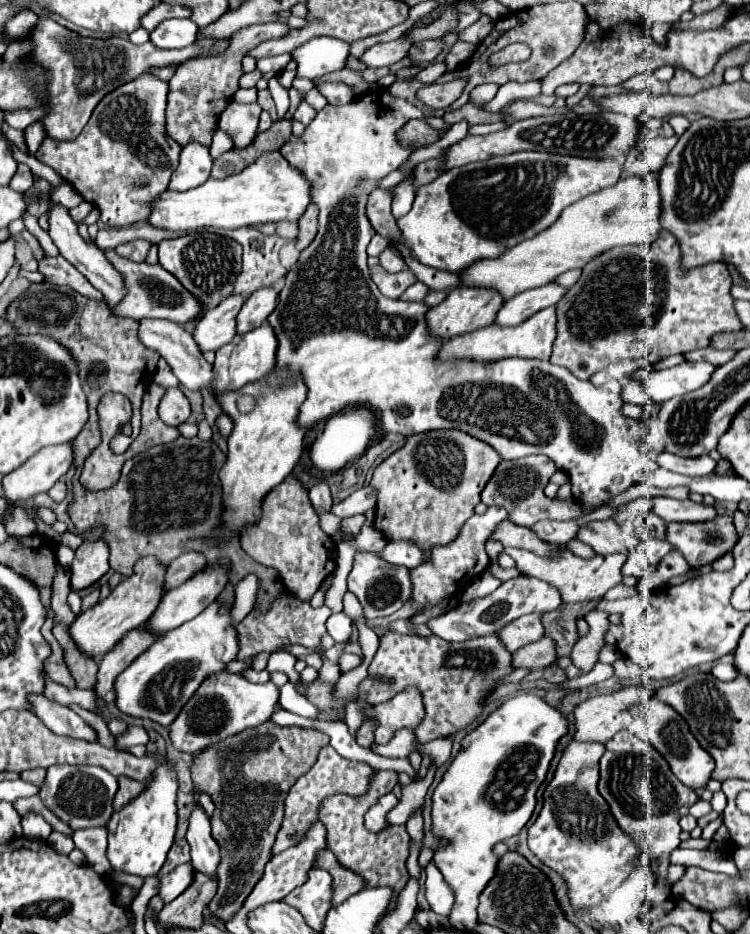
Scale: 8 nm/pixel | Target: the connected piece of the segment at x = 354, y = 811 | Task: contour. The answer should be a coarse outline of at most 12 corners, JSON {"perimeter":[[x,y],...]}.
{"perimeter":[[374,770],[366,794],[320,804],[326,846],[366,888],[410,878],[406,826],[370,832],[364,814],[392,792],[398,772]]}

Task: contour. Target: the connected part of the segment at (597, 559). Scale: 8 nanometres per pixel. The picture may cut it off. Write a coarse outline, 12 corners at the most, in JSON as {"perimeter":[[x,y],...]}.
{"perimeter":[[504,548],[520,574],[556,586],[564,602],[602,598],[622,582],[626,554],[580,558]]}

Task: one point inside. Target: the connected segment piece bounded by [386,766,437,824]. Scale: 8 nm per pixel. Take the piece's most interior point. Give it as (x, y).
(412, 794)

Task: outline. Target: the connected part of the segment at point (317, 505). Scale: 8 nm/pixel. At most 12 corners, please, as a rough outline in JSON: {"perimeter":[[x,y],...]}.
{"perimeter":[[326,482],[310,490],[316,514],[332,512],[334,500]]}

